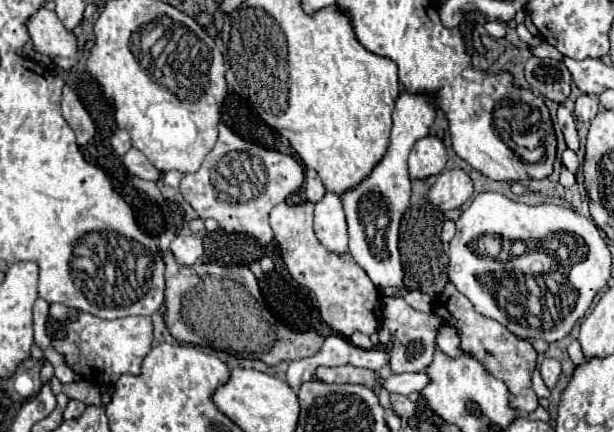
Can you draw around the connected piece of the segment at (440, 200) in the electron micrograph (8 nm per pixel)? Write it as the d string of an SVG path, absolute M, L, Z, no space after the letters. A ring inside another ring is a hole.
M445 170L437 176L429 190L429 200L435 208L447 212L453 208L461 208L473 196L473 182L469 174L463 170Z

